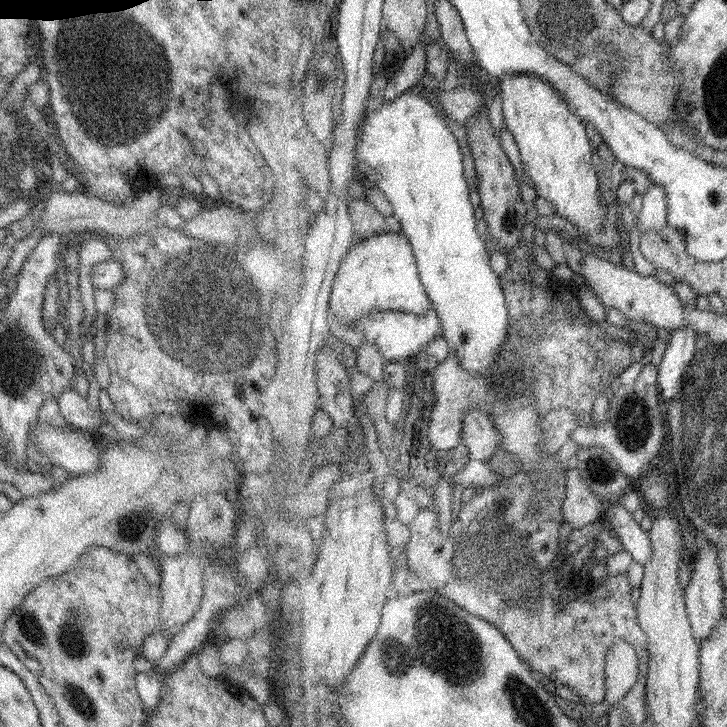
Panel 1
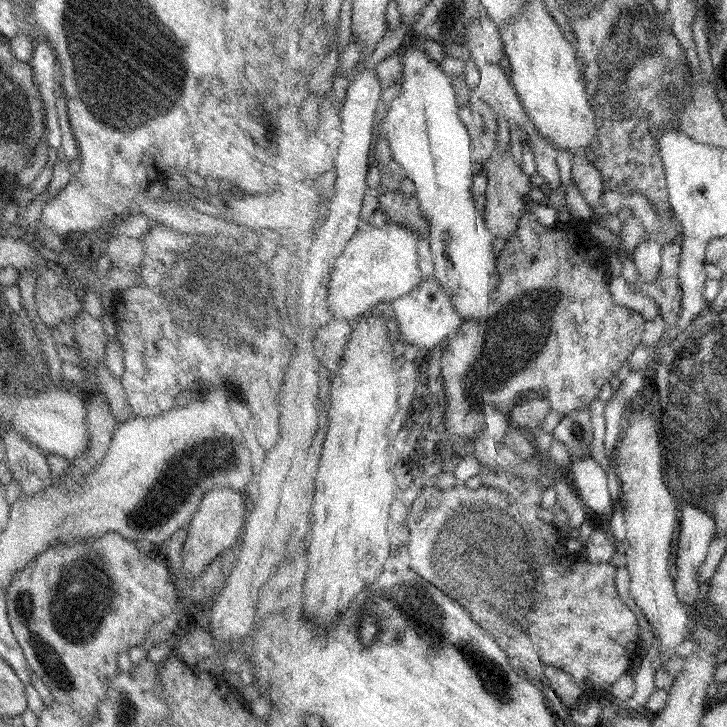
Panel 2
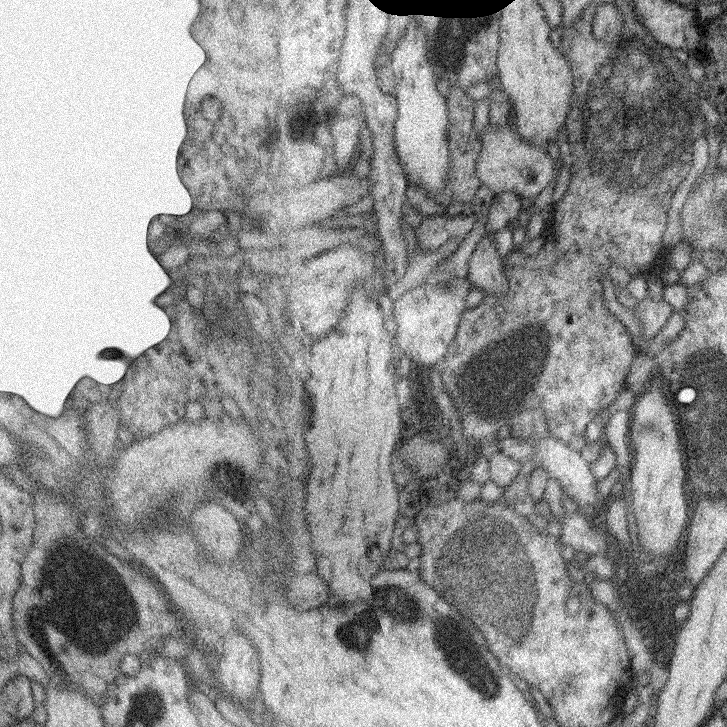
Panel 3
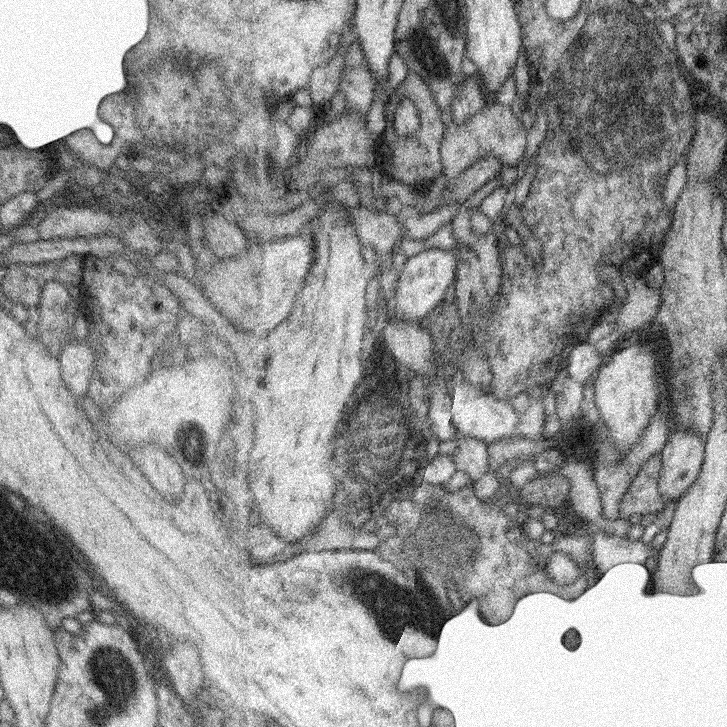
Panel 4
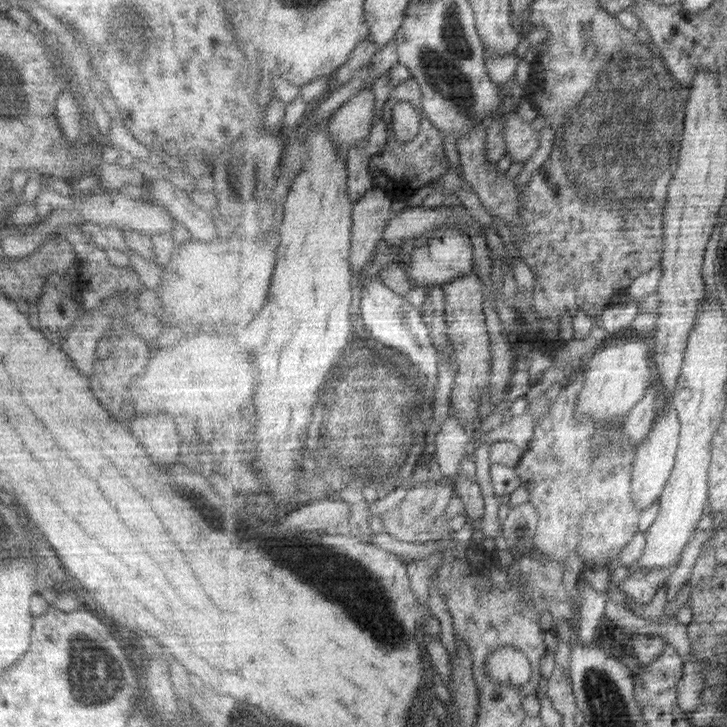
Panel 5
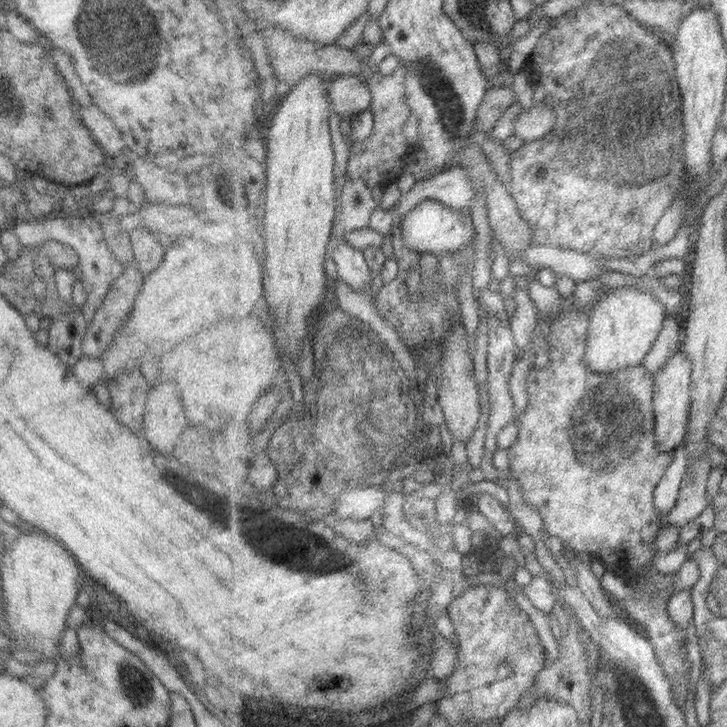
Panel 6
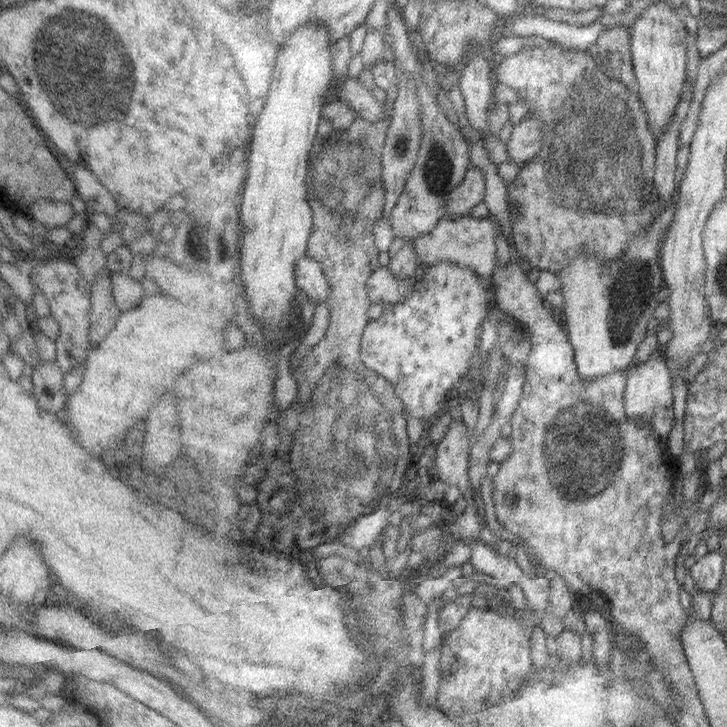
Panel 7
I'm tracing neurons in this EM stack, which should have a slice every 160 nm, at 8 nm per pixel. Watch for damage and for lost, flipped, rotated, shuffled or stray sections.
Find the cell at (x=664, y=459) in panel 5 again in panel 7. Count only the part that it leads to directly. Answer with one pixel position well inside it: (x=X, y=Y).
(x=649, y=397)

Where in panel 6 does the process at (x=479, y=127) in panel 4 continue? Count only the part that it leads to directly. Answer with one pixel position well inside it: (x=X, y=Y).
(x=537, y=122)

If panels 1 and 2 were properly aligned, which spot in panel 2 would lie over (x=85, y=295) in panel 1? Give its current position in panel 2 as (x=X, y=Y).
(x=81, y=271)

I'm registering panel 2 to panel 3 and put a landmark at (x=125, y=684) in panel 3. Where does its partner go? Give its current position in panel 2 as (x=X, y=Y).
(x=113, y=672)

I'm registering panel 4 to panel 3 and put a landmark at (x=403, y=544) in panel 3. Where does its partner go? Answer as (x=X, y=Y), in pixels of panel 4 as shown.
(x=348, y=525)

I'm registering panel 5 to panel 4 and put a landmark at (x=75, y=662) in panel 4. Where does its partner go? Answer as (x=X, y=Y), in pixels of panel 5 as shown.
(x=41, y=644)

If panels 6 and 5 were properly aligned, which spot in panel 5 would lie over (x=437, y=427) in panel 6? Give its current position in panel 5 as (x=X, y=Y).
(x=443, y=440)

